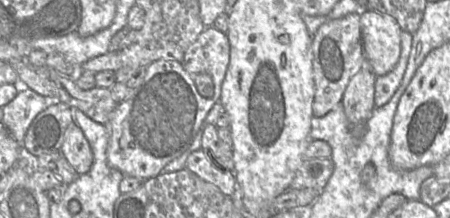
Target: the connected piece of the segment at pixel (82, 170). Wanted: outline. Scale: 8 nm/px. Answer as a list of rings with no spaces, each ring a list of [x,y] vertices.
[[[75,122],[67,128],[60,152],[76,175],[86,174],[91,169],[94,160],[91,147]]]

